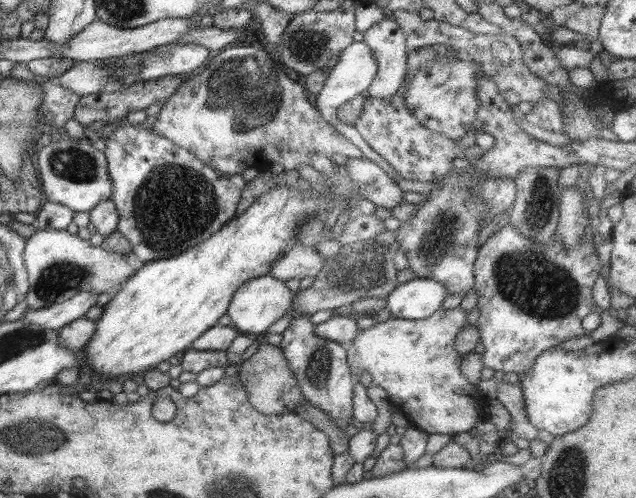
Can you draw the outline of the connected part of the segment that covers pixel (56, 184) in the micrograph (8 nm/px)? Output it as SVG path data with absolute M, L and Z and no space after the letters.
M55 135L47 146L37 151L37 172L44 200L65 206L73 213L89 213L95 204L109 200L111 196L111 181L107 176L104 154L84 138Z

